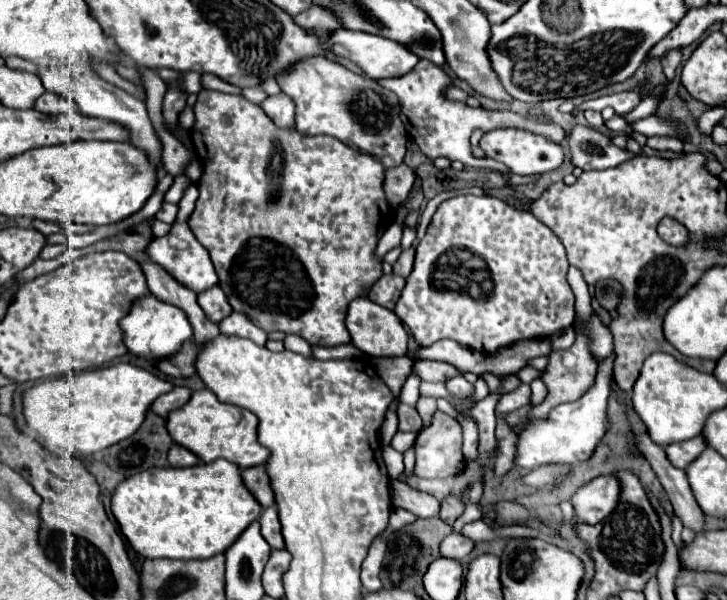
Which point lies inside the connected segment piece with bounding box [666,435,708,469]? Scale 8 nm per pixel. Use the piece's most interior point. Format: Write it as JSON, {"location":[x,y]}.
{"location":[680,454]}

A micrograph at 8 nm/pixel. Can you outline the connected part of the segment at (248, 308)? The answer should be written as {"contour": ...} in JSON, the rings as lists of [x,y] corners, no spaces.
{"contour":[[[202,89],[198,93],[198,101],[194,105],[196,113],[196,125],[190,131],[190,139],[194,145],[194,151],[204,165],[204,177],[198,181],[200,197],[196,201],[196,209],[188,219],[188,225],[196,239],[208,249],[214,269],[218,273],[218,285],[224,289],[230,305],[234,311],[244,313],[252,319],[252,323],[266,333],[270,331],[282,331],[282,333],[294,333],[302,335],[304,339],[310,341],[310,345],[322,345],[322,347],[336,347],[336,345],[348,345],[350,343],[350,333],[346,329],[346,313],[350,301],[358,299],[360,295],[368,295],[370,287],[378,281],[382,275],[382,259],[374,253],[380,235],[384,229],[390,225],[390,213],[394,209],[388,205],[386,195],[384,195],[384,173],[386,169],[380,167],[376,157],[360,153],[336,137],[330,135],[316,135],[308,137],[298,133],[296,129],[280,129],[272,123],[272,119],[266,117],[266,113],[260,109],[260,105],[250,103],[248,99],[240,95],[230,95],[230,93],[220,93],[220,91],[208,91]]]}

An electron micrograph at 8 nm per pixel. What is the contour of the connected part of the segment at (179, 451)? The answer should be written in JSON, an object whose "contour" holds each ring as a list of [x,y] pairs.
{"contour":[[[172,443],[170,451],[168,451],[168,461],[172,467],[190,467],[190,465],[198,465],[200,459],[188,451],[186,447],[178,445],[178,443]]]}

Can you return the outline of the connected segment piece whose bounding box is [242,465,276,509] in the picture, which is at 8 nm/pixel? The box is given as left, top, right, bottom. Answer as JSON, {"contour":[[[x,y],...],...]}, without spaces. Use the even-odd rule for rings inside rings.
{"contour":[[[256,465],[256,467],[248,467],[242,471],[242,479],[246,483],[246,487],[254,493],[254,497],[258,499],[258,503],[266,509],[268,505],[276,505],[274,503],[274,491],[270,487],[270,477],[266,473],[266,465]]]}

